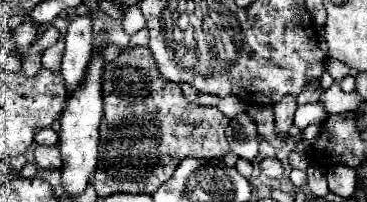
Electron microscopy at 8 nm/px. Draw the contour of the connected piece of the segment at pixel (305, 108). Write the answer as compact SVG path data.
M321 103L298 105L294 116L294 125L302 130L310 124L321 127L327 117L328 113L325 113L325 107Z

